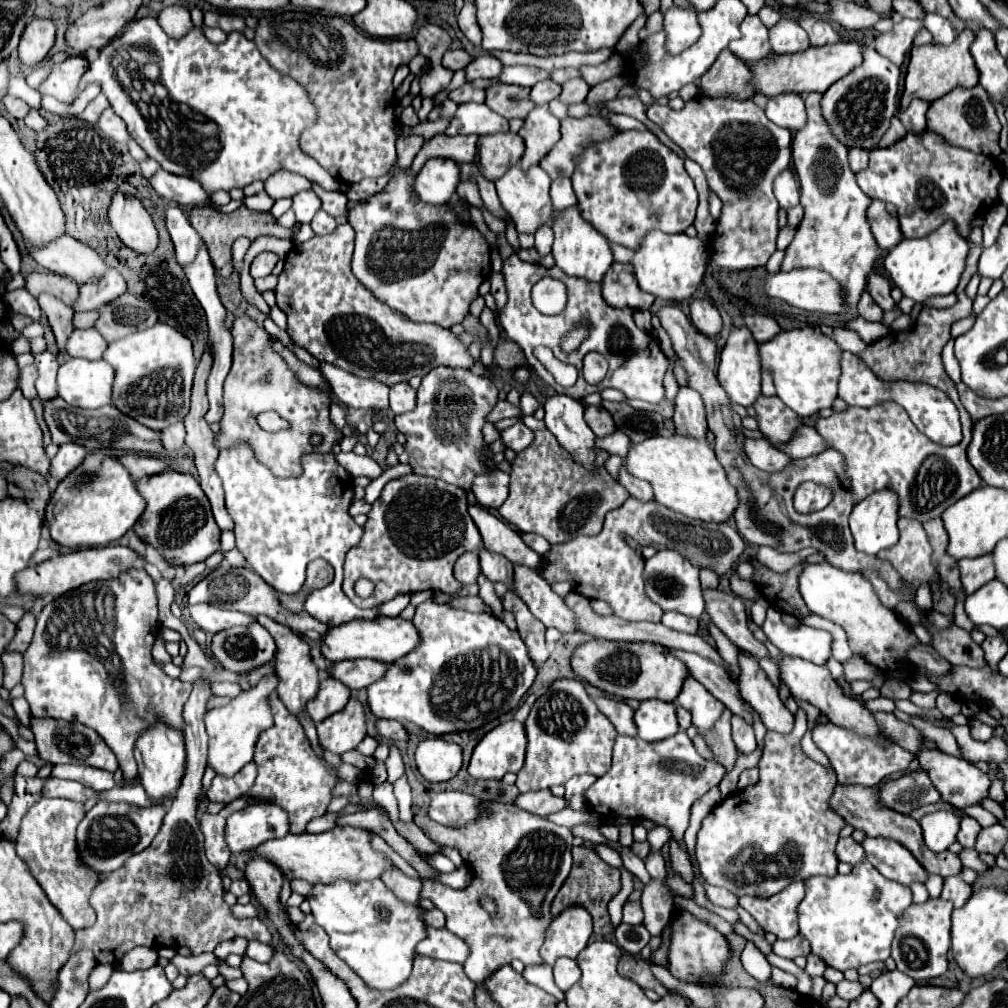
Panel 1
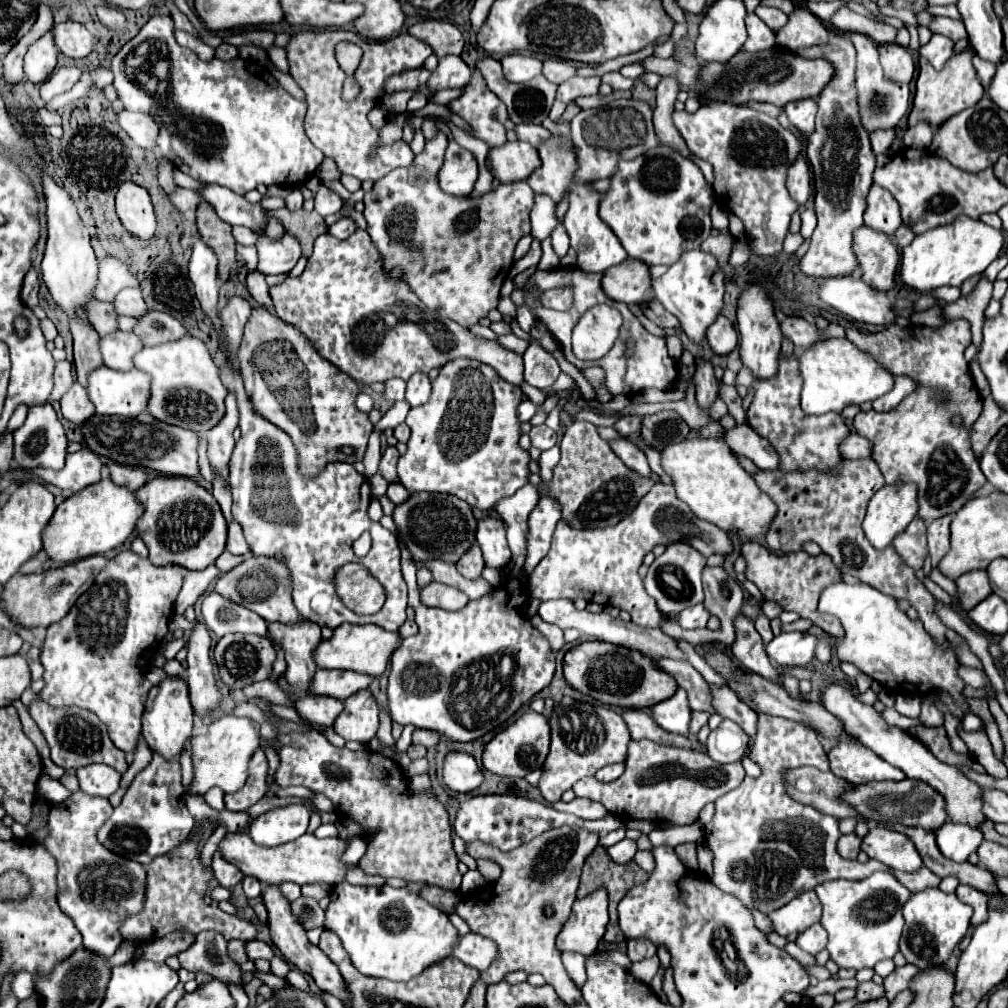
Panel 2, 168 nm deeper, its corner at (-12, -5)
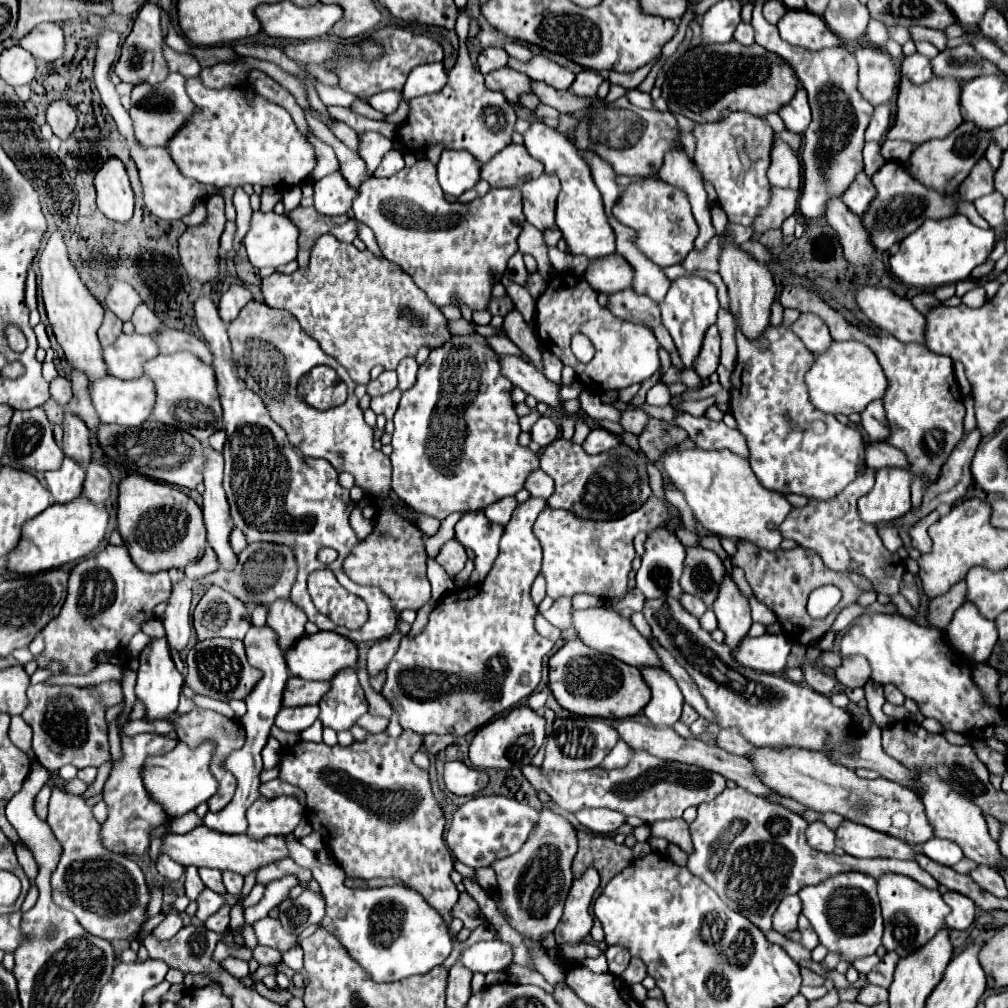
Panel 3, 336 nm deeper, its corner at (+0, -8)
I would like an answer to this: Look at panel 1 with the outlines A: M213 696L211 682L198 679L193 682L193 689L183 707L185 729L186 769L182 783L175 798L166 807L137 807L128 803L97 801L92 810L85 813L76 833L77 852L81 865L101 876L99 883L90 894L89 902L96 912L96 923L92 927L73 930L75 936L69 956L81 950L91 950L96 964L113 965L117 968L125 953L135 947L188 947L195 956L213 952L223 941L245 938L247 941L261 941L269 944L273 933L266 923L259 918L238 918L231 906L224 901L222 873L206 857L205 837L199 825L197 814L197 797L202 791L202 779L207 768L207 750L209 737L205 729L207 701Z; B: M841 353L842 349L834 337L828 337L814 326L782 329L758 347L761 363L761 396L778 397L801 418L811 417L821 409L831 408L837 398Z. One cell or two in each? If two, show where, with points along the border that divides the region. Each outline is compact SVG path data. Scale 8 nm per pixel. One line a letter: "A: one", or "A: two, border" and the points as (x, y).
A: two, border (166, 807), (161, 825), (148, 846), (132, 854), (117, 869), (101, 876)
B: two, border (761, 370), (764, 369), (771, 376), (775, 395)

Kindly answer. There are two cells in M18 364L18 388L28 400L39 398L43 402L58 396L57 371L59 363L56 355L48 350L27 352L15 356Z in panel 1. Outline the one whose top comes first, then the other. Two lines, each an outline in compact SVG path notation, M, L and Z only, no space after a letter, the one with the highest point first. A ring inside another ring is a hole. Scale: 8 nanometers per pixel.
M48 350L42 352L31 352L38 372L35 381L37 398L43 402L52 400L58 396L57 371L59 363L56 355Z
M27 352L22 355L16 355L15 361L16 364L18 364L19 370L19 381L17 382L17 386L26 399L34 400L37 398L35 381L38 375L34 358L31 352Z

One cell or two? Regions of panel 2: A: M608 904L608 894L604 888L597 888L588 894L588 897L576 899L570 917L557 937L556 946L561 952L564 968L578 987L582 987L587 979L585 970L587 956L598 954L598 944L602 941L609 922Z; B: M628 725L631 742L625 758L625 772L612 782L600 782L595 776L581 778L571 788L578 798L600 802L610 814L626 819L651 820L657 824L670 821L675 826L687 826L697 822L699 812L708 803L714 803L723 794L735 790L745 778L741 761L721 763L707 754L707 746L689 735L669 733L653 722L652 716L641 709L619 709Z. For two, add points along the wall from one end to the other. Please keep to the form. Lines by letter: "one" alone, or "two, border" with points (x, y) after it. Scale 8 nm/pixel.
A: two, border (561, 952), (575, 951), (582, 953), (586, 957)
B: two, border (631, 740), (647, 738), (664, 745), (683, 746), (694, 750), (702, 750), (706, 753)

